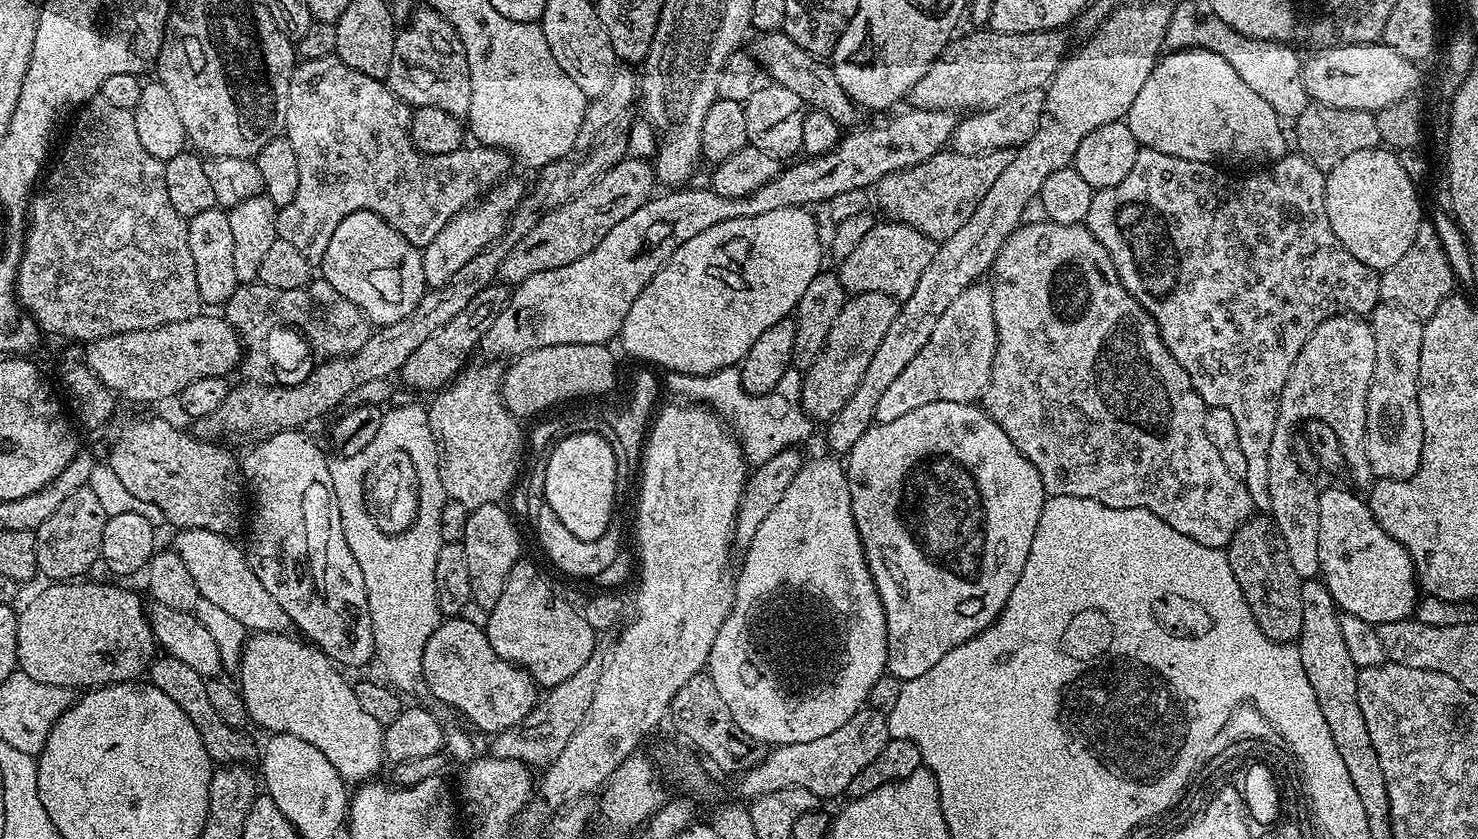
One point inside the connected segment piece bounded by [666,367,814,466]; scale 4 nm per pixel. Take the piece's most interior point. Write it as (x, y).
(765, 425)

